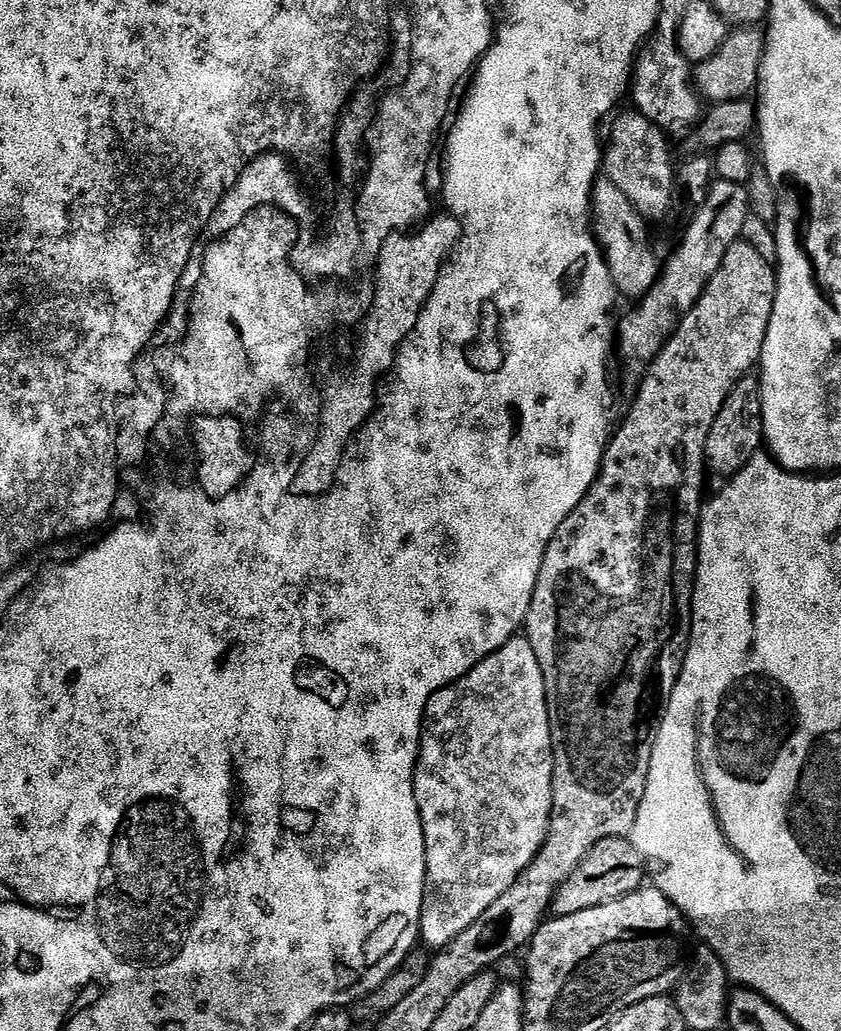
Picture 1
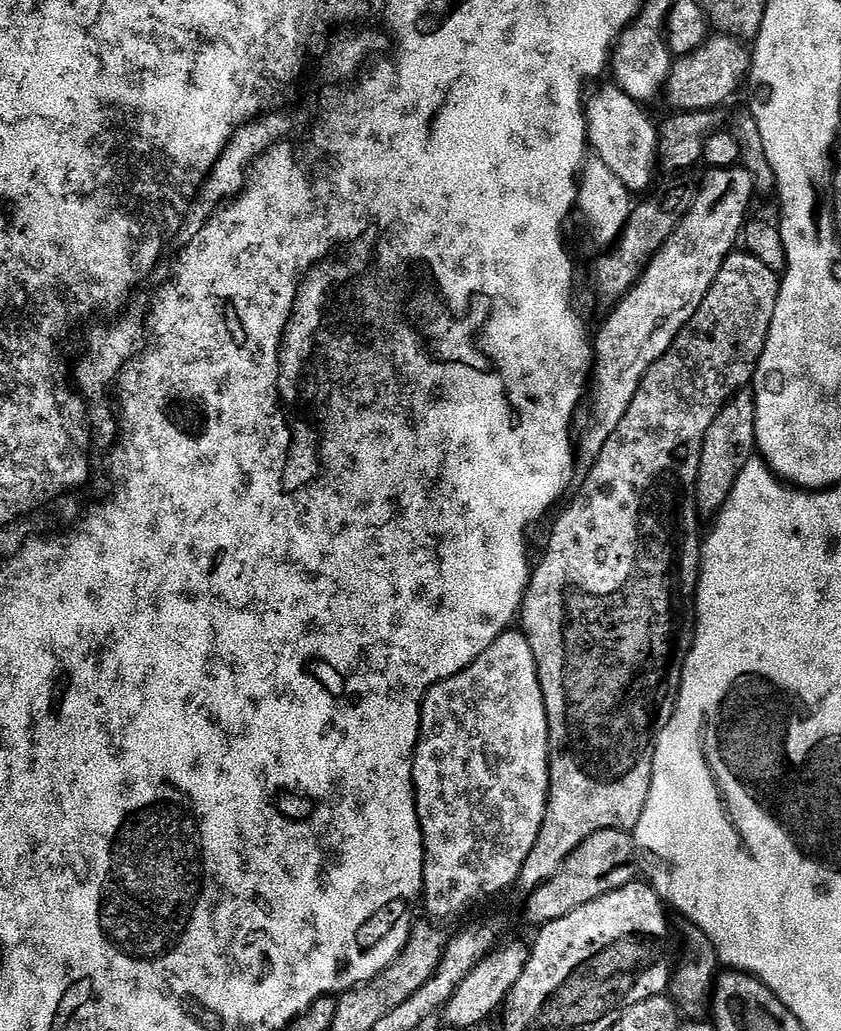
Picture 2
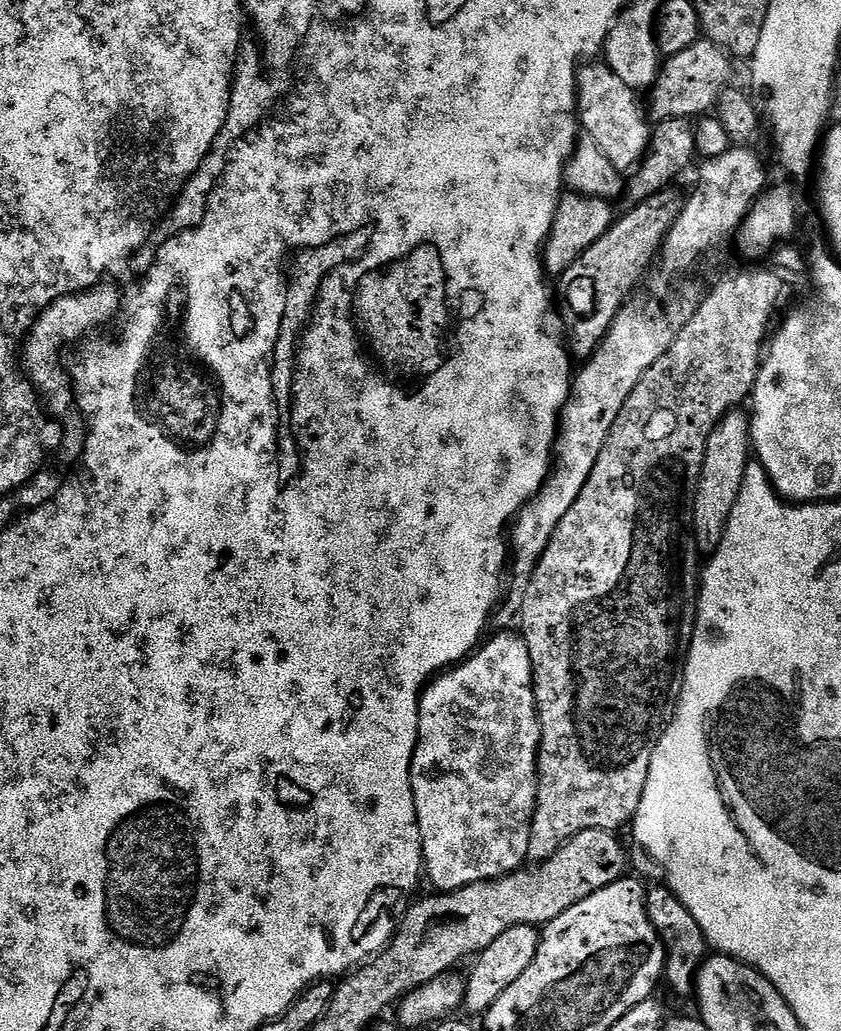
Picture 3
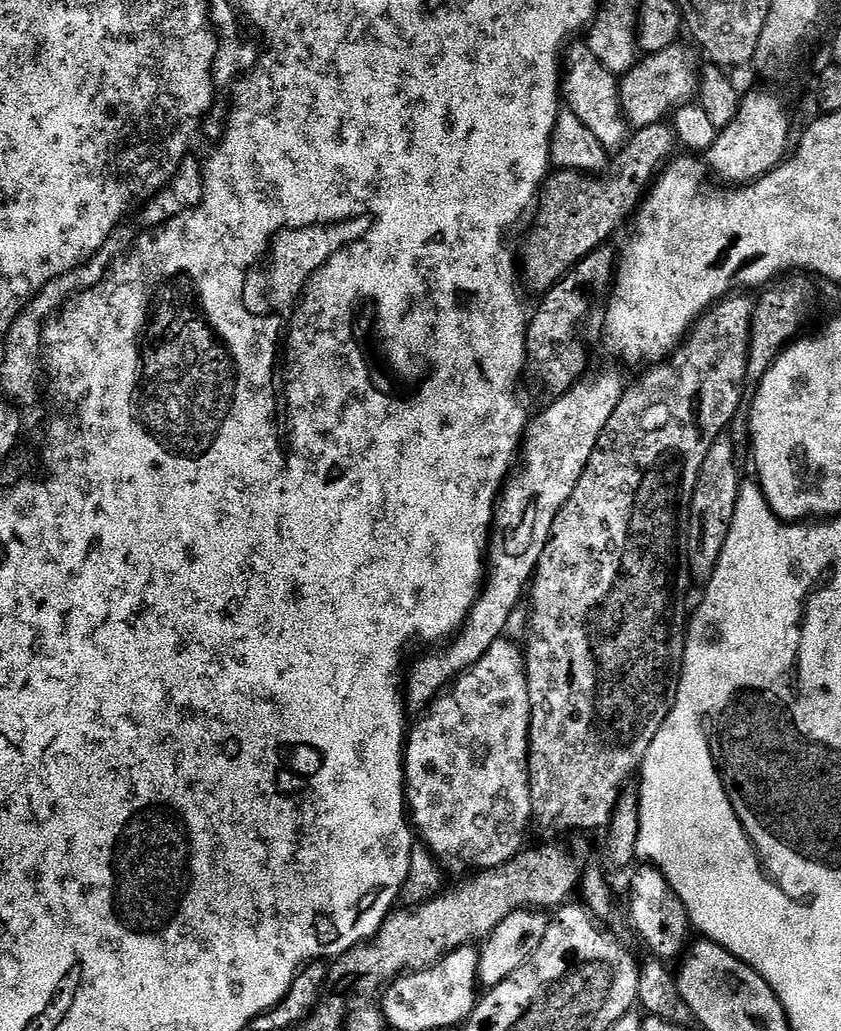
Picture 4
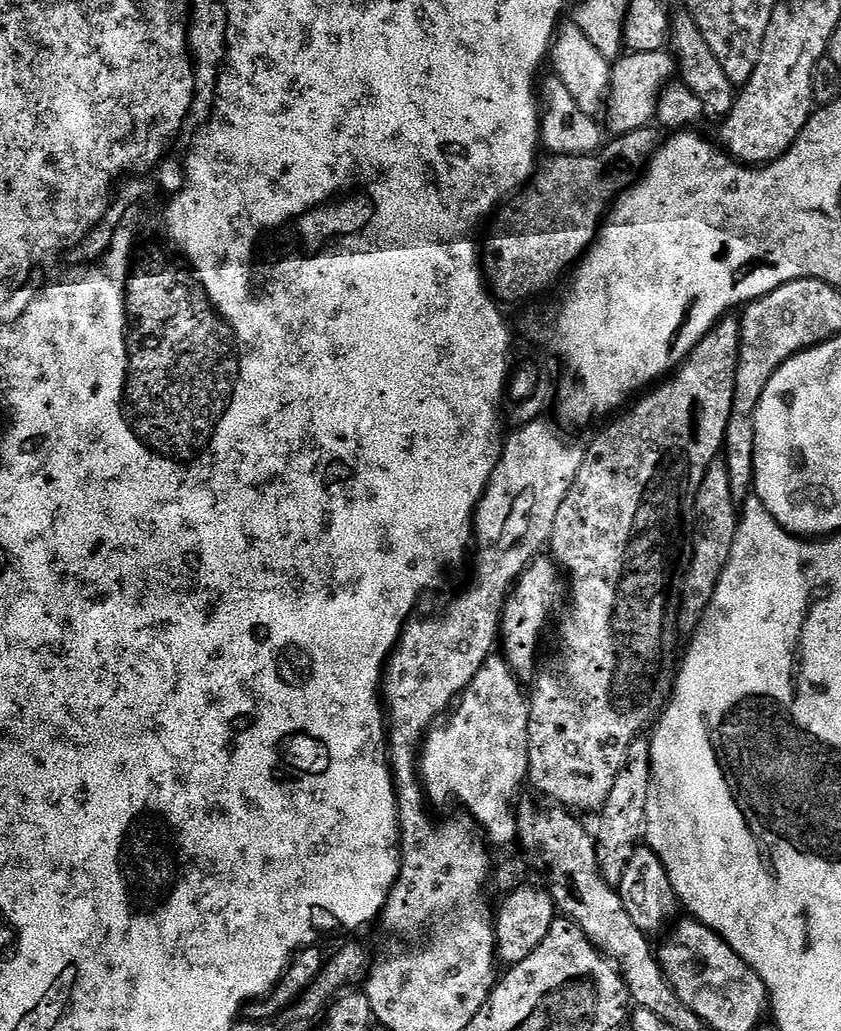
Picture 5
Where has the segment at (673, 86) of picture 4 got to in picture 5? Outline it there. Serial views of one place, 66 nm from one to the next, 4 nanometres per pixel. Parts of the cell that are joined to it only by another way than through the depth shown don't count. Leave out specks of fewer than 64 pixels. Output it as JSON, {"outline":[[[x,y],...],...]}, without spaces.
{"outline":[[[668,50],[650,54],[628,52],[621,55],[620,59],[612,64],[612,77],[606,101],[609,128],[607,131],[621,136],[630,130],[649,127],[653,123],[656,108],[660,105],[660,98],[663,96],[665,88],[673,83],[677,72],[673,53]]]}

